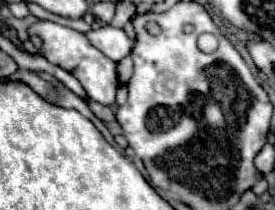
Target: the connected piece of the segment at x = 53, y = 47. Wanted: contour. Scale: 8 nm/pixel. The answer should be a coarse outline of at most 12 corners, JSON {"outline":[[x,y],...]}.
{"outline":[[37,20],[39,54],[73,74],[87,98],[115,104],[117,64],[83,32]]}

